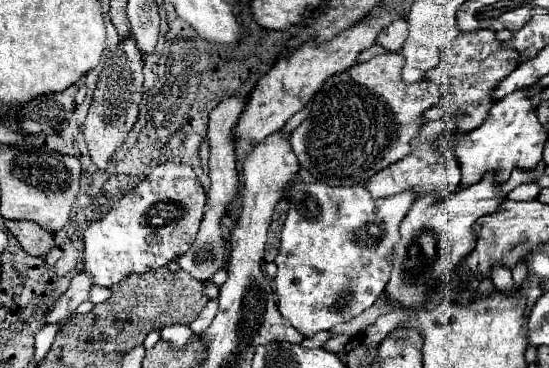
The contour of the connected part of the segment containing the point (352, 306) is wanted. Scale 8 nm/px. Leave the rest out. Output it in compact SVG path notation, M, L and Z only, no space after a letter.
M324 182L294 184L290 190L292 206L282 228L280 254L276 256L278 274L274 278L278 296L276 304L282 318L286 318L304 338L312 338L320 330L330 330L336 324L348 322L370 308L374 300L384 292L384 286L390 278L390 264L386 256L392 254L392 248L400 238L398 226L414 200L416 196L410 190L374 200L364 186L332 188Z

